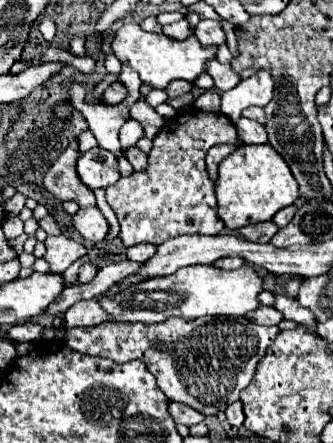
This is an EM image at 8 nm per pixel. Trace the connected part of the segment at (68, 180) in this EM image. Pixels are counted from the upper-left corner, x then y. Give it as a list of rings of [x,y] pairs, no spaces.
[[[73,140],[67,150],[51,164],[43,178],[45,190],[55,196],[59,202],[75,200],[79,206],[95,206],[95,194],[81,184],[75,164],[79,158],[77,140]]]

